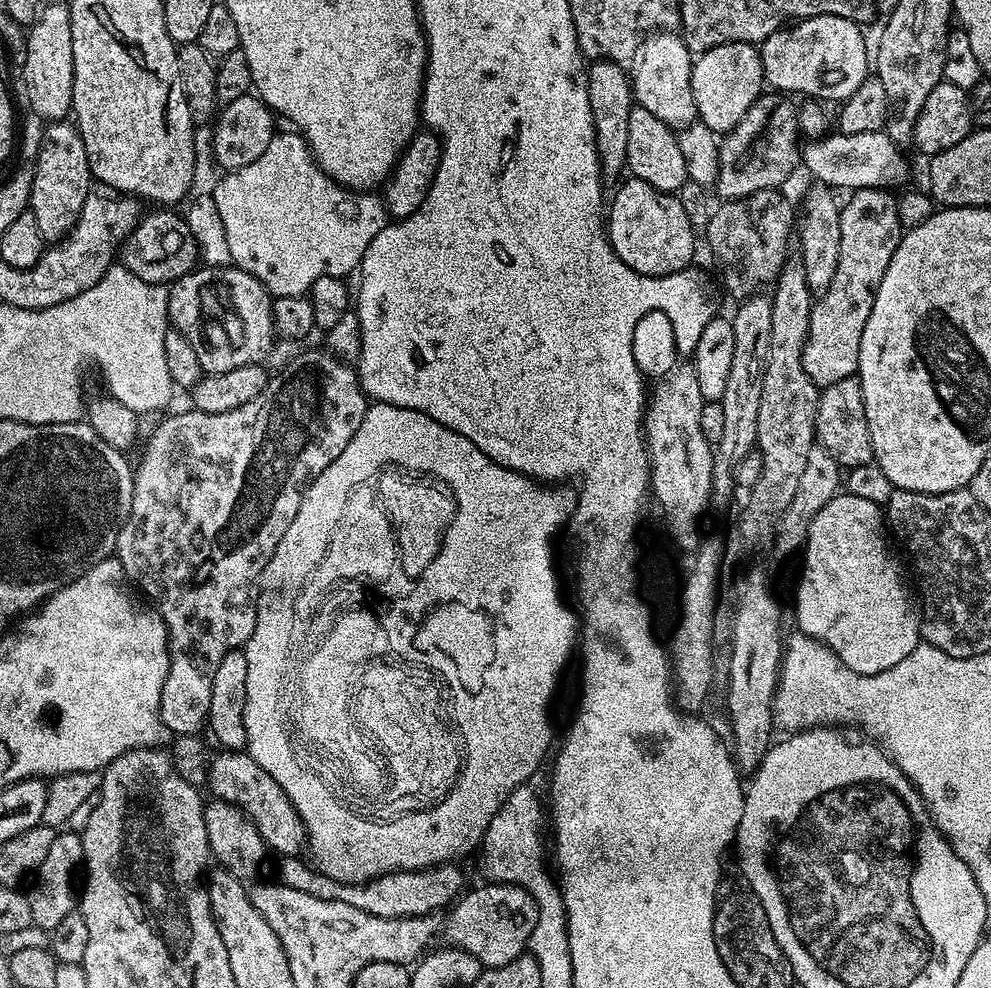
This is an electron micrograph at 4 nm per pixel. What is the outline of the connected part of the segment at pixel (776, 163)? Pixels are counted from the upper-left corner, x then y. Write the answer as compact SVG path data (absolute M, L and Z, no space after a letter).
M775 90L765 91L746 110L742 122L720 140L720 173L714 185L717 197L725 201L742 199L756 191L779 189L802 164L802 133L797 109L791 99Z

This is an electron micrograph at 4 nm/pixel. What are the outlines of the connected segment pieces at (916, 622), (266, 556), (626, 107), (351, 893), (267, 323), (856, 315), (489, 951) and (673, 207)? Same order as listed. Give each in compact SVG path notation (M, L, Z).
M840 492L826 507L818 510L818 514L814 518L814 530L809 531L808 539L802 549L804 569L800 572L800 585L796 588L796 620L800 623L799 631L803 635L812 637L813 640L827 644L842 663L850 666L850 670L854 670L858 674L878 674L883 672L883 670L896 666L898 662L902 662L902 659L906 658L907 654L916 649L922 640L920 635L921 613L917 610L915 601L913 600L912 602L910 598L910 590L906 582L904 570L897 558L892 554L884 532L887 538L886 522L881 505L874 502L866 502L866 498L858 498L857 495Z
M327 350L304 352L301 356L294 357L277 376L273 375L264 387L264 392L258 394L254 402L246 402L246 406L238 406L238 410L230 410L226 414L206 414L195 410L176 412L173 416L166 417L153 430L152 437L140 456L140 465L137 463L134 468L134 498L130 514L118 534L114 555L122 562L129 581L151 601L164 619L168 631L168 677L160 695L160 721L168 727L169 733L194 736L201 731L199 728L205 727L210 710L210 689L214 686L214 670L218 670L218 662L222 662L226 654L243 649L250 634L254 634L256 594L262 570L266 570L266 562L270 562L278 542L282 542L286 526L294 522L294 514L298 514L298 506L305 490L314 482L314 478L318 478L318 474L322 474L322 470L326 470L326 466L330 466L330 462L334 462L334 458L338 458L338 454L342 454L342 450L346 450L350 438L354 438L358 426L362 426L362 418L369 403L351 363L333 356Z
M597 60L587 65L590 114L594 118L596 149L600 159L600 171L605 177L625 171L627 143L629 141L630 112L634 105L630 76L621 65L609 60Z
M300 856L279 857L276 872L279 883L290 886L290 890L298 890L310 894L310 898L322 898L322 902L346 902L346 906L355 906L366 914L374 914L377 918L410 918L411 916L430 916L439 913L439 908L447 909L465 891L464 872L456 862L437 864L434 868L423 868L413 872L391 872L365 884L347 884L346 882L334 882L334 878L326 878L326 874L319 872L307 859Z
M235 266L197 267L167 289L171 327L194 346L205 373L238 370L238 366L259 364L274 341L274 297L250 274Z
M858 189L848 197L840 210L842 251L838 253L838 271L834 282L830 282L830 290L815 297L810 330L802 350L802 366L806 366L806 374L810 374L821 390L834 382L842 382L842 378L857 375L862 330L866 330L866 318L870 318L882 274L886 274L886 266L890 266L890 258L894 258L902 235L897 197L891 191Z
M491 882L481 883L481 888L465 891L451 905L447 913L448 921L443 921L442 936L445 936L447 943L453 948L461 948L466 954L478 958L478 962L484 968L501 968L514 958L525 955L528 947L530 934L534 934L534 926L538 922L538 910L536 909L536 900L525 888L519 888L513 884L494 884Z
M628 178L613 196L611 193L606 208L606 231L616 256L630 270L638 270L638 274L665 276L693 263L698 234L690 226L690 218L686 218L679 195L659 192L644 181Z

